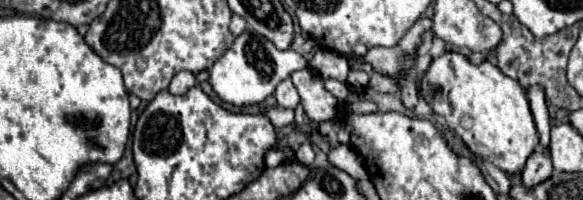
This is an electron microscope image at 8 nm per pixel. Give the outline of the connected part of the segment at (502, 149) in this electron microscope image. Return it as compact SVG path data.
M446 50L426 68L418 96L462 136L472 154L492 162L508 174L522 172L528 156L538 144L538 132L524 88L488 58L480 64L472 64L466 54Z

